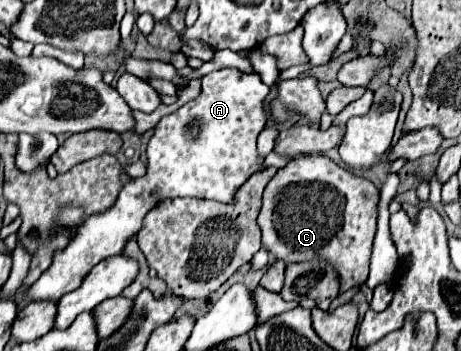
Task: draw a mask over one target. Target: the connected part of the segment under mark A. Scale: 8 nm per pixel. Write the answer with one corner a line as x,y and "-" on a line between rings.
220,69
220,71
214,71
206,77
202,77
200,95
196,99
188,101
178,111
170,113
168,117
162,117
158,121
158,125
154,127
154,135
150,137
150,141
146,145
146,157
148,157
146,175
136,177
130,183
126,183
118,195
118,199
114,201
114,205
108,211
88,217
86,223
78,229
76,237
68,243
68,247
54,255
50,269
46,269
42,273
42,277
30,289
24,291
24,295
30,301
40,301
40,299
58,301
68,291
74,291
76,287
80,287
80,283
84,281
84,275
88,275
88,271
92,271
92,267
96,263
100,263
108,257
120,255
124,251
126,241
130,241
132,237
136,237
140,233
144,215
148,211
152,211
154,207
158,207
166,199
200,197
200,199
214,199
220,203
232,203
238,187
242,187
246,183
246,179
250,175
254,175
256,171
266,169
264,159
256,151
256,137
266,127
266,121
268,121
268,115
264,109
264,99
268,95
268,91
270,91
270,87
264,85
258,75
248,75
238,69

